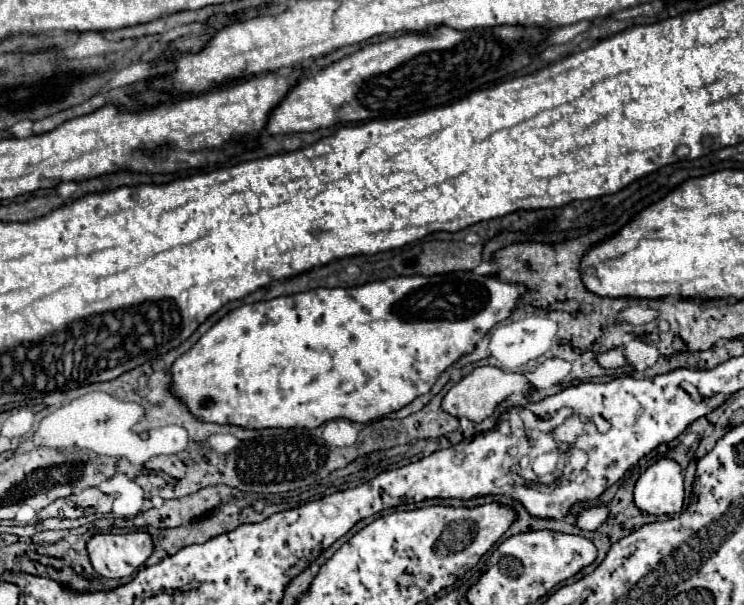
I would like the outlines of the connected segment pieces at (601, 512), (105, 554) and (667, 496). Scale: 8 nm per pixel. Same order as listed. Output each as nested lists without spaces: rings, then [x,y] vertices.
[[[604,505],[602,507],[590,507],[590,509],[586,509],[586,511],[580,513],[578,527],[594,531],[594,529],[598,529],[604,523],[606,517],[608,517],[608,507],[604,507]]]
[[[98,533],[88,541],[90,563],[96,573],[108,579],[132,575],[154,551],[148,533]]]
[[[660,459],[650,465],[634,487],[634,503],[640,511],[652,515],[674,515],[682,511],[684,477],[672,459]]]

